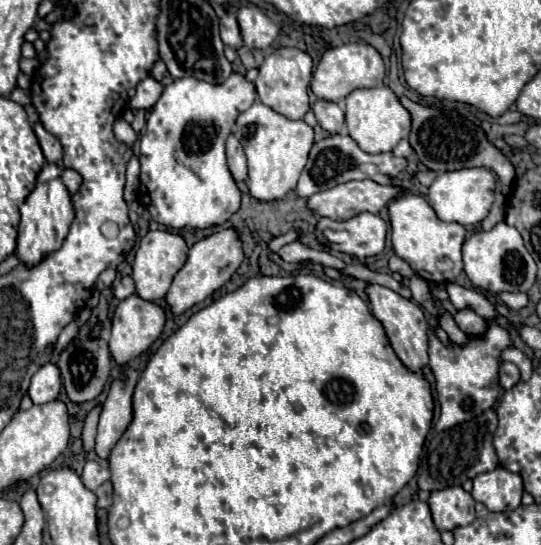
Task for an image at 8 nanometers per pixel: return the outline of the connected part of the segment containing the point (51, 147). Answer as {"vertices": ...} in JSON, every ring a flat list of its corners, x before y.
{"vertices":[[40,123,34,125,34,131,36,131,36,135,38,135,38,141,40,141,40,147,42,147,42,151,44,151,46,161,48,161,48,163,60,163,62,157,64,157,64,149,62,149,60,141,58,141,54,135,50,135]]}

